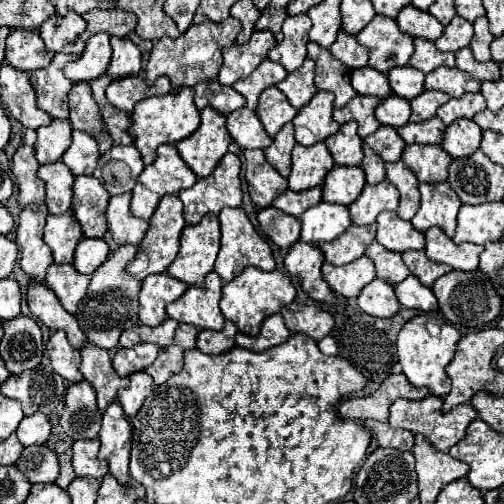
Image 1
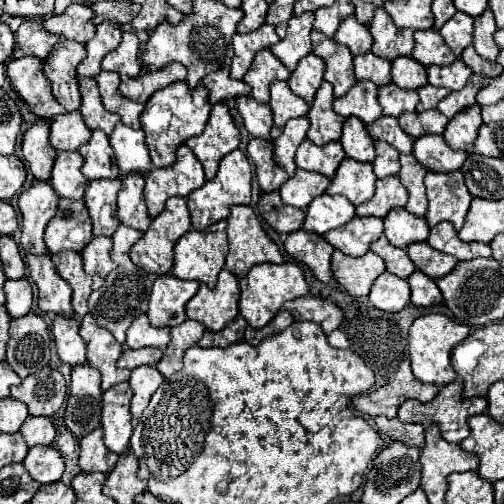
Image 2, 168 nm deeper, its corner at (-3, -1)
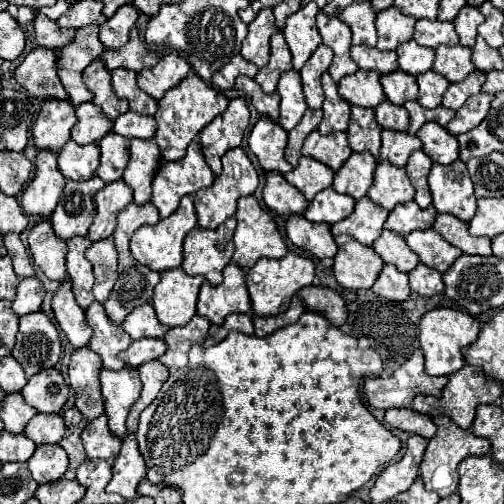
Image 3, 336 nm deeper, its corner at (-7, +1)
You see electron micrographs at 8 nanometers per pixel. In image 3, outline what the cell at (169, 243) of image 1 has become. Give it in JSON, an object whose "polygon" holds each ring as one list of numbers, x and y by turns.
{"polygon":[[184,195,180,199,178,209,166,217,160,219,156,225,148,225,148,227,140,227,132,239,130,239,130,253,132,257,156,271,164,271,164,269,176,269,182,263,182,241,184,237,196,227,196,211,194,211,194,201,190,195]]}

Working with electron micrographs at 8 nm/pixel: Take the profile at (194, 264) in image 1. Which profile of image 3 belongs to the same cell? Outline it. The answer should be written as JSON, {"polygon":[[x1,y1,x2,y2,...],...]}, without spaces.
{"polygon":[[234,217,224,221,218,229,194,227,184,239,182,269,188,275,202,275,212,285,218,285,222,281,222,269,230,263,234,253,234,229]]}

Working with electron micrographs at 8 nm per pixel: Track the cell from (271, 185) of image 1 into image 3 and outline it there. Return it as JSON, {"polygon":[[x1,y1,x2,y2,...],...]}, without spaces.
{"polygon":[[260,117,260,121,250,131,250,137,248,137,250,149,258,157,260,167,266,173,276,171,284,175,292,169,292,165,284,159,286,139,288,139,288,133,278,123,272,123,270,119,264,119,264,117]]}

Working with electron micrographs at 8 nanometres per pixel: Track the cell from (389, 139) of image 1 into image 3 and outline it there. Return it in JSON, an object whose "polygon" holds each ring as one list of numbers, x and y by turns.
{"polygon":[[384,101,384,103,380,103,380,107,374,109,374,113,376,113,376,123,382,129,408,131,408,127,410,127,410,117,404,107,396,107,396,105]]}

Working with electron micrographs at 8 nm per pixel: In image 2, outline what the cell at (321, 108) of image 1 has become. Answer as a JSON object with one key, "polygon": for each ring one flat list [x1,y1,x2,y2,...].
{"polygon":[[322,81,320,89,316,91,314,103,308,111,310,119,310,129,308,129,308,139,314,145,326,145,330,141,338,141,342,135,342,123,344,119,332,111,332,85,328,81]]}

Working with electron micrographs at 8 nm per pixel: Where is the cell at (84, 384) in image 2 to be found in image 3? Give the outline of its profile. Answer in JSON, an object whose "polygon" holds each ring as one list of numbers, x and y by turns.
{"polygon":[[76,349,70,357,70,387,76,397,76,409,86,421,104,415,104,397,100,393,98,373,102,369,102,359,92,349]]}

